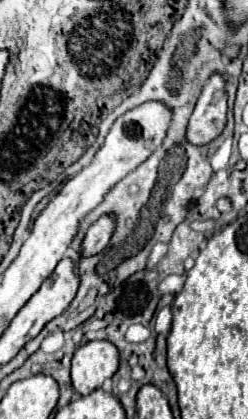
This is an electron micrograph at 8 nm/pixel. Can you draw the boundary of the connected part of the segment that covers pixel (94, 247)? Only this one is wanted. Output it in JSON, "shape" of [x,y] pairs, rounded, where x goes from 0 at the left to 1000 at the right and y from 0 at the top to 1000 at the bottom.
{"shape":[[[415,511],[383,535],[367,535],[367,544],[343,558],[343,578],[335,578],[335,606],[367,611],[391,606],[407,597],[431,592],[456,554],[472,544],[472,520],[464,511]]]}

